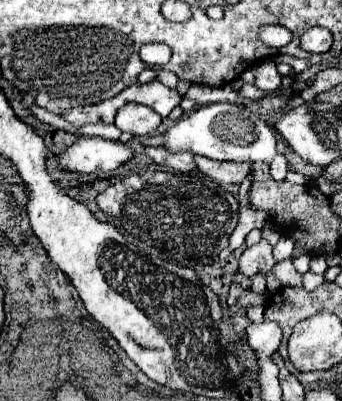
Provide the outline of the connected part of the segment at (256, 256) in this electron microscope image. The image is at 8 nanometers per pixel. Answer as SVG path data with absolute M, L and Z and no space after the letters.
M260 240L258 244L246 248L240 256L240 272L244 272L246 276L252 276L256 272L266 274L274 264L276 260L272 258L272 246L266 240Z

